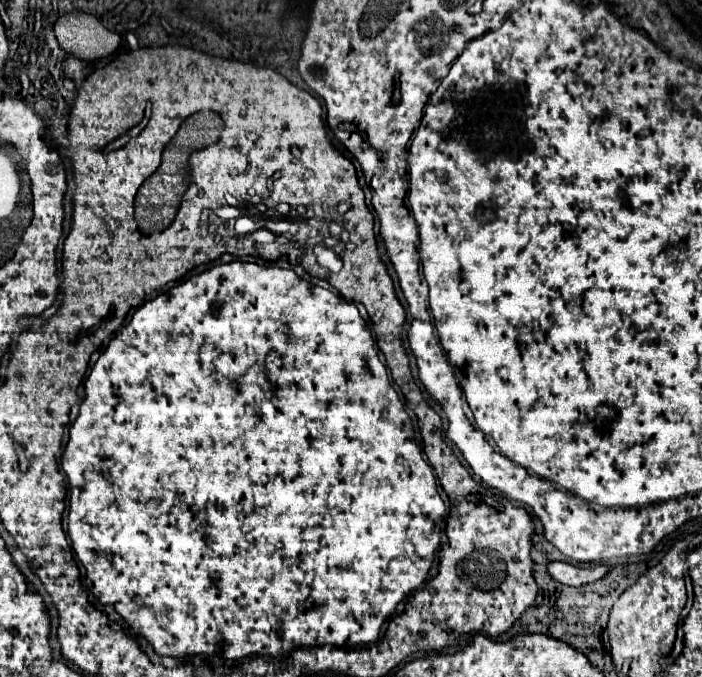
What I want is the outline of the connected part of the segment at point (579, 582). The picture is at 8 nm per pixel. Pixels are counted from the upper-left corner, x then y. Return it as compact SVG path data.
M550 562L548 574L566 586L584 586L596 582L608 574L608 566L594 566L594 568L578 568L568 562Z

